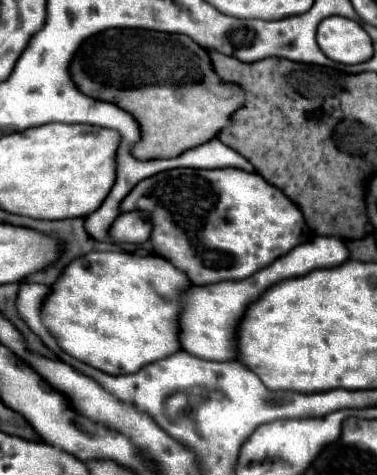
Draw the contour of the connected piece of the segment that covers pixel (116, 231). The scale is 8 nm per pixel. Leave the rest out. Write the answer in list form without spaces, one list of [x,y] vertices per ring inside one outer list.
[[[123,213],[109,227],[109,237],[115,243],[145,243],[149,239],[149,221],[143,213]]]

